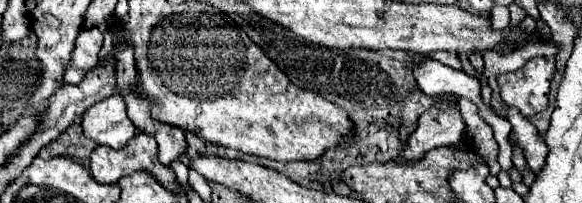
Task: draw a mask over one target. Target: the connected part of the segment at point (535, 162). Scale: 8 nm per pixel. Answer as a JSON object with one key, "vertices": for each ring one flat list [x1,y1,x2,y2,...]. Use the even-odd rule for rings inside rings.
{"vertices":[[508,107,508,121,512,123,510,141,514,141,524,151,524,157,526,157,530,169,534,173,538,173,542,169,546,153,548,153,546,141,536,131,536,127,532,123,528,123,528,119,522,117,522,113,518,113,518,109]]}

